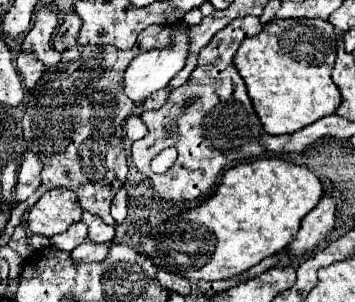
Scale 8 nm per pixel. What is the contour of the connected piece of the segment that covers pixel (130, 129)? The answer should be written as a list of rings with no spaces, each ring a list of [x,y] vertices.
[[[137,114],[127,116],[123,130],[125,130],[125,136],[127,136],[129,140],[139,140],[139,138],[143,138],[143,136],[147,134],[147,128],[143,126],[143,122],[141,122],[141,118],[139,118]]]

